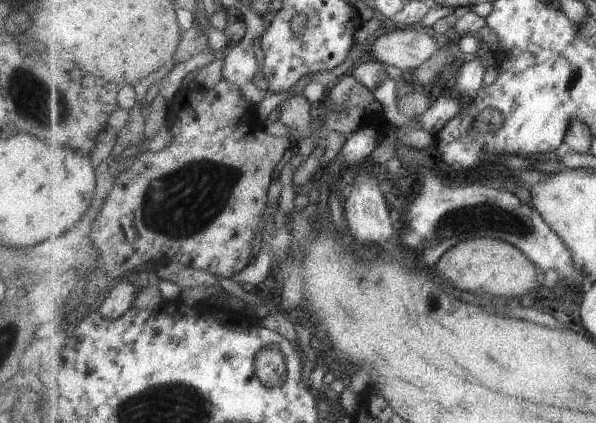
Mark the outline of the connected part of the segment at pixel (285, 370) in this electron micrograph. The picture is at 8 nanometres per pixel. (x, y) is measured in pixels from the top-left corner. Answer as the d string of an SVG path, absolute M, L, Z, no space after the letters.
M279 345L273 347L265 347L265 349L257 355L257 375L263 379L265 385L275 387L275 385L285 385L287 375L289 375L289 367L285 361L285 355L281 351Z

